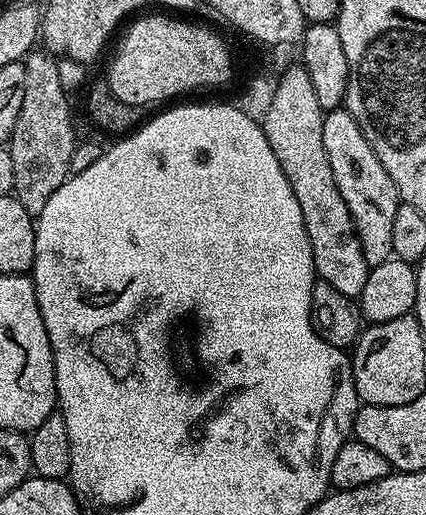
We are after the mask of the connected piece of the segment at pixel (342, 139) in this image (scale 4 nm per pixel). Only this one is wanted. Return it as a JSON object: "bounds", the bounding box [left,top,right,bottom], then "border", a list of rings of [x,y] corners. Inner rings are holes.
{"bounds":[323,108,401,267],"border":[[[345,108],[324,113],[323,139],[325,156],[329,156],[329,165],[333,167],[333,180],[337,180],[337,192],[341,192],[349,207],[349,216],[353,216],[368,267],[389,260],[393,256],[393,216],[397,216],[401,199],[389,172],[385,172],[385,164],[377,160],[377,152],[373,152],[357,120]]]}

